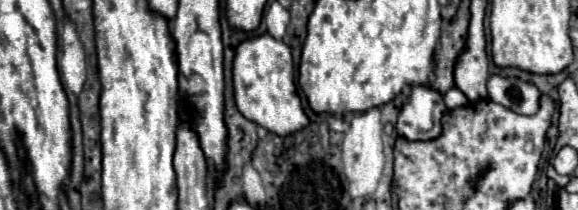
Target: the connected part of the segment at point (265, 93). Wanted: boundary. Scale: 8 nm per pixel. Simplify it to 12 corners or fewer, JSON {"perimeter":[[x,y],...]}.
{"perimeter":[[264,33],[236,47],[234,101],[276,135],[308,125],[292,53]]}

